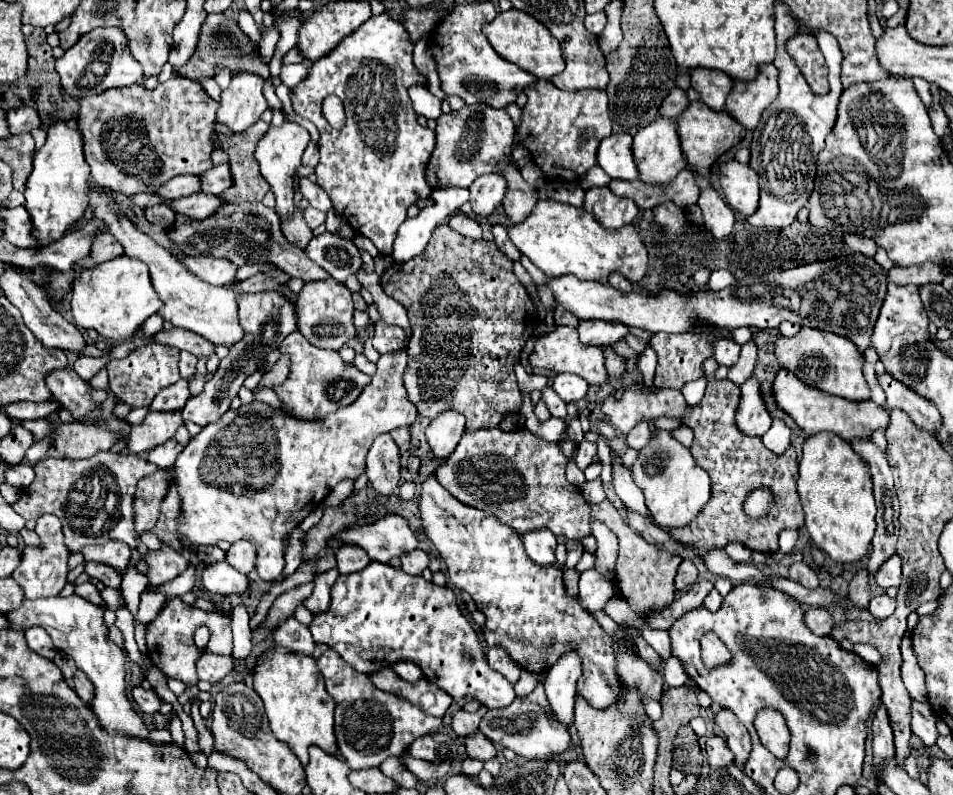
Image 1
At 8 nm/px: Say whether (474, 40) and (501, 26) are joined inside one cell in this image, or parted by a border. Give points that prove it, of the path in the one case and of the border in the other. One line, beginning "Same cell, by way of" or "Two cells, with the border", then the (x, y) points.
Two cells, with the border (497, 13), (493, 21), (487, 22), (483, 26), (483, 32), (489, 44), (492, 45), (498, 55), (515, 63), (520, 69), (531, 73), (537, 79)

